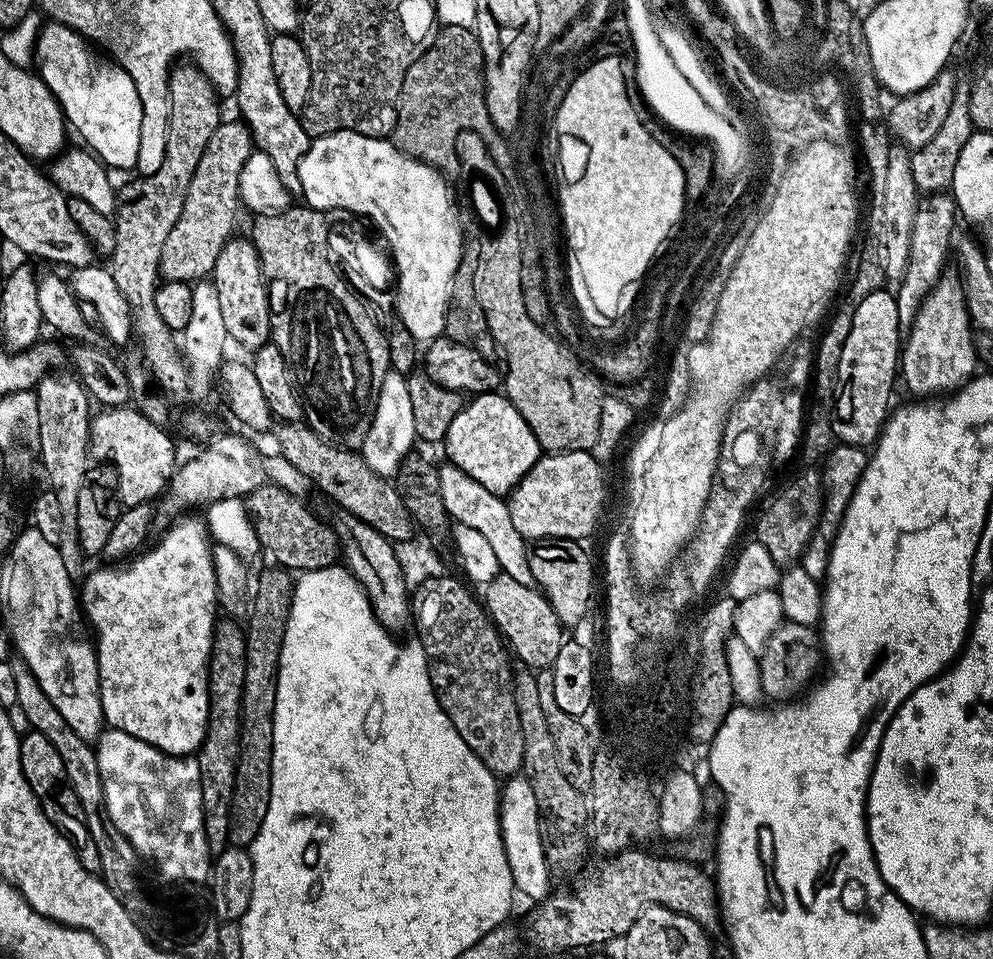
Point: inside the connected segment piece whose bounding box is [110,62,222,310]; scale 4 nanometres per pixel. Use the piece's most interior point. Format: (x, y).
(148, 207)

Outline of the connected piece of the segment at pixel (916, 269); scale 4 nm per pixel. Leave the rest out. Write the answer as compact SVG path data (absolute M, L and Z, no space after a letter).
M946 192L933 193L925 197L917 207L910 242L909 262L902 279L898 282L897 288L899 288L894 294L898 306L899 334L902 338L908 336L914 318L917 317L918 310L921 308L921 302L932 292L932 288L944 274L946 256L947 254L949 256L952 246L954 220L957 218L958 209L955 200Z

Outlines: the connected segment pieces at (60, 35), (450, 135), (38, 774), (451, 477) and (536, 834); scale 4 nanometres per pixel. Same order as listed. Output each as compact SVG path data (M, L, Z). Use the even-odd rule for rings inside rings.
M55 22L41 27L34 49L34 64L40 67L40 79L64 109L65 121L76 127L77 134L101 163L112 170L135 169L138 138L142 135L142 102L134 78L115 60L97 51L79 32Z
M443 25L437 31L434 42L406 70L406 78L402 82L400 101L396 103L396 125L392 127L391 141L405 156L420 160L424 164L442 174L448 174L454 165L456 139L463 132L488 134L493 131L492 119L486 110L484 97L484 59L482 46L478 42L472 28L458 25Z
M25 731L20 737L20 761L22 774L26 782L30 782L30 790L34 790L46 818L50 818L52 825L70 841L78 862L82 862L86 871L99 873L98 846L94 846L94 838L90 838L82 802L66 778L66 766L62 766L62 758L58 750L54 750L54 742L50 742L50 738L41 732Z
M447 462L441 464L437 471L438 486L449 517L456 524L465 524L470 526L470 530L478 530L478 534L482 534L482 538L490 542L495 556L498 557L498 566L503 575L515 578L517 582L523 584L532 584L530 566L526 562L528 544L524 536L518 534L518 530L514 530L514 522L510 519L510 510L505 497L496 496L490 490L486 490L486 486L474 482L474 478L458 470L458 466Z
M517 774L515 776L509 777L501 787L500 793L500 810L499 810L499 828L500 833L502 834L503 840L503 849L506 852L507 862L510 865L510 872L511 872L511 880L515 891L520 895L520 893L524 894L526 897L532 899L532 902L539 902L544 899L547 899L548 896L551 895L552 889L550 889L550 882L552 882L552 875L548 869L547 864L547 849L546 849L546 840L545 837L542 838L542 828L540 826L540 820L542 824L542 813L540 808L537 806L537 798L534 796L534 790L530 787L530 782L523 774Z

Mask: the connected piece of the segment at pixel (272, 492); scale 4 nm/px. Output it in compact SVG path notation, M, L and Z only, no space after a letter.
M266 482L249 496L243 497L244 509L256 531L261 549L273 556L275 563L289 570L313 572L333 567L341 559L340 542L327 523L318 520L301 497Z

